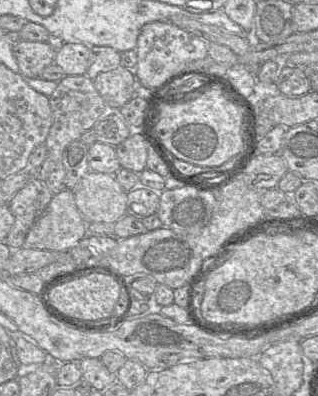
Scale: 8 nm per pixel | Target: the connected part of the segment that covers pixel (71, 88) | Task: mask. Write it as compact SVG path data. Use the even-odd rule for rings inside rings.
M86 74L65 75L58 81L57 87L49 97L53 120L45 140L46 156L38 169L38 178L48 187L53 195L58 194L65 187L65 169L63 153L65 148L90 128L106 112L106 104L96 90L93 79Z

